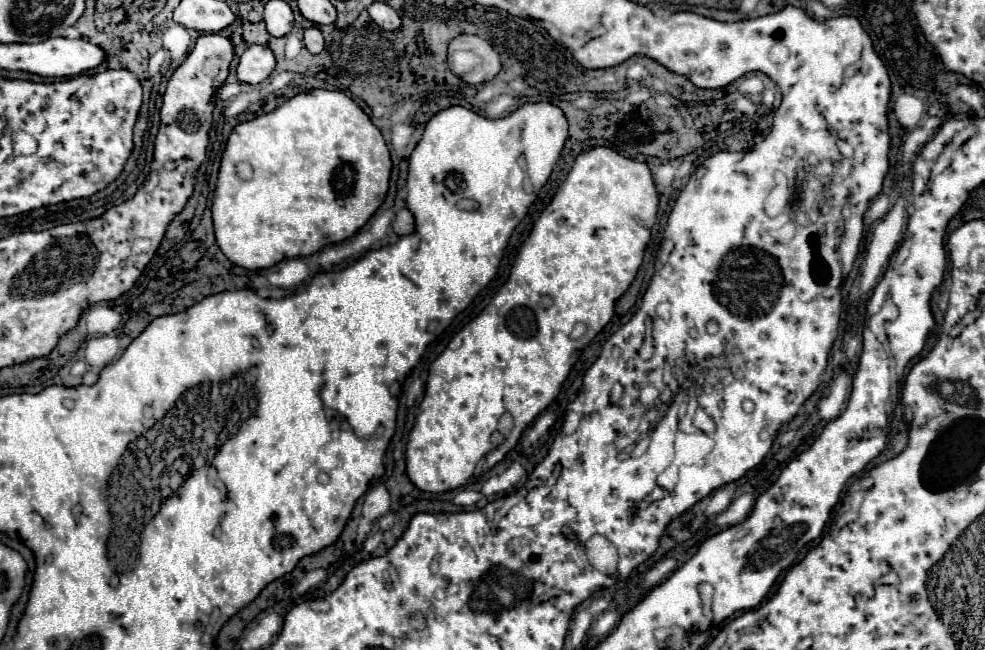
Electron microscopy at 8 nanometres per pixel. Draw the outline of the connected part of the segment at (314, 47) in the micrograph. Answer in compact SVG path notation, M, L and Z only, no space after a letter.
M309 28L309 30L305 30L303 42L305 42L305 46L307 46L307 50L309 50L311 54L319 54L319 52L323 50L323 34L321 34L321 30L319 30L319 28Z

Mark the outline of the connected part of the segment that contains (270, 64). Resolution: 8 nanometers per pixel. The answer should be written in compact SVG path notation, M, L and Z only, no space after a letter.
M249 46L237 64L237 78L247 84L259 84L275 70L275 56L267 46Z

